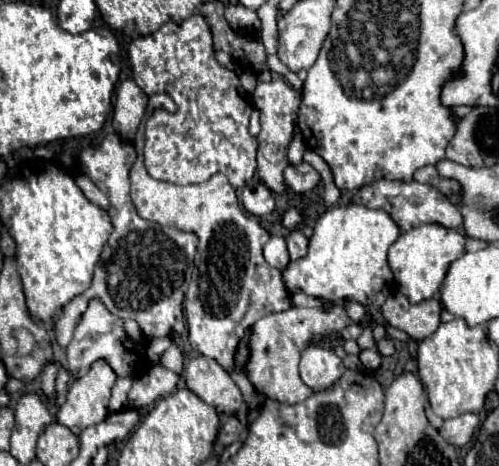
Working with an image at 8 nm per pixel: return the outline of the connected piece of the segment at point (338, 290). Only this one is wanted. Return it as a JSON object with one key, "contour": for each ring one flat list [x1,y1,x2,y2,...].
{"contour":[[356,203,336,205,316,221,308,255,292,261,282,273,286,289,294,291,298,287,312,297,330,303,354,299,368,307,380,307,394,289,386,253,398,235,398,225,384,209,368,209]]}

